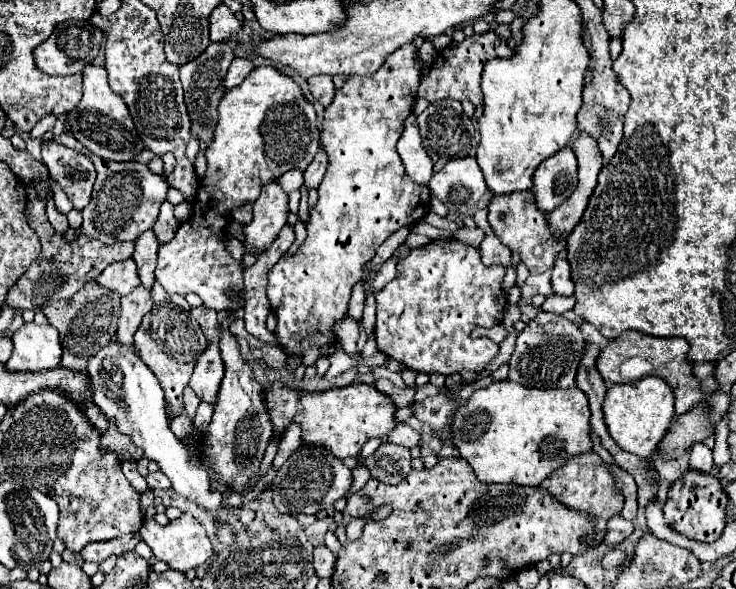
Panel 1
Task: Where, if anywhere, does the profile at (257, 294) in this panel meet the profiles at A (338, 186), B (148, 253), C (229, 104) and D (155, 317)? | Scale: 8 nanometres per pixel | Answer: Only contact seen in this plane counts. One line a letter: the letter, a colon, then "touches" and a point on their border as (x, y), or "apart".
A: touches (267, 281)
B: apart
C: touches (242, 281)
D: apart

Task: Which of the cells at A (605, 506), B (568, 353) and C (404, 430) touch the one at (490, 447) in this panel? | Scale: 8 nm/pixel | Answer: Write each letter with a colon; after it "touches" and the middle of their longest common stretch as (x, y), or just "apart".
A: touches (563, 464)
B: touches (539, 387)
C: apart

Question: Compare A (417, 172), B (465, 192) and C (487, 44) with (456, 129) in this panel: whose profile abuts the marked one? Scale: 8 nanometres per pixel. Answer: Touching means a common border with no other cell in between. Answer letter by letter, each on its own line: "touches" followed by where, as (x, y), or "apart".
A: touches (422, 144)
B: touches (449, 160)
C: touches (446, 97)

